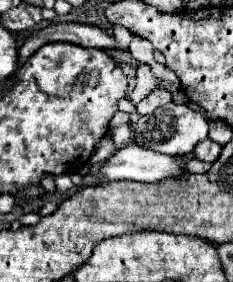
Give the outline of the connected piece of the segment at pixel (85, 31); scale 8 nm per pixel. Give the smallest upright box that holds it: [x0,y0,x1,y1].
[18,24,118,66]

